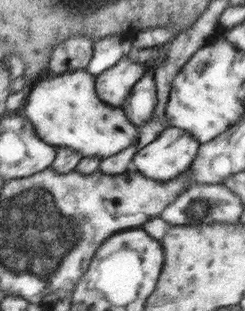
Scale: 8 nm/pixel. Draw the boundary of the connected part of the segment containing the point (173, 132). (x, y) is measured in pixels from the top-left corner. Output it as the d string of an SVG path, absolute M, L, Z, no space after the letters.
M169 126L159 139L137 152L133 160L147 177L168 182L190 171L202 145L192 133Z

